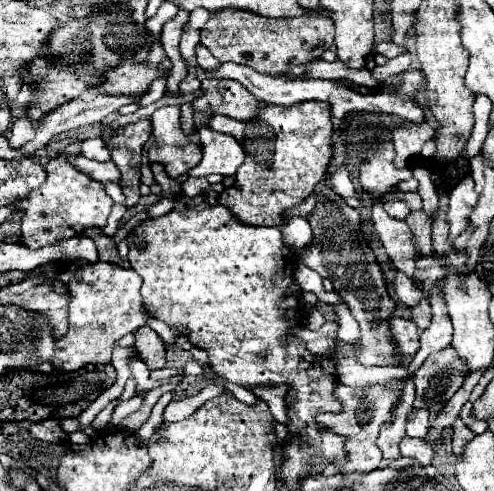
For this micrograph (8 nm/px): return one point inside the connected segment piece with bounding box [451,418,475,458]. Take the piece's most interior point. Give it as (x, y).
(461, 434)

